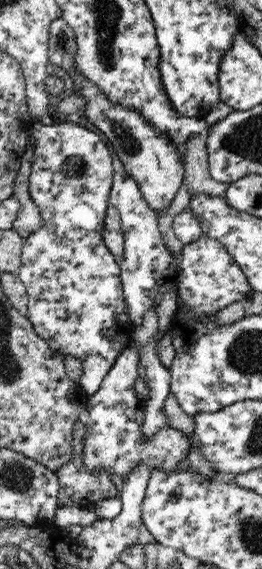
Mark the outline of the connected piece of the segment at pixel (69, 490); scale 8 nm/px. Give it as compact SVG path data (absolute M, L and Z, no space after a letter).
M78 418L73 432L72 460L62 465L62 472L55 472L60 478L60 491L58 496L58 505L60 507L79 507L86 509L94 509L97 502L109 498L118 497L118 488L110 479L109 472L98 470L98 472L90 472L84 466L83 446L84 438L86 438L86 430L88 428Z

